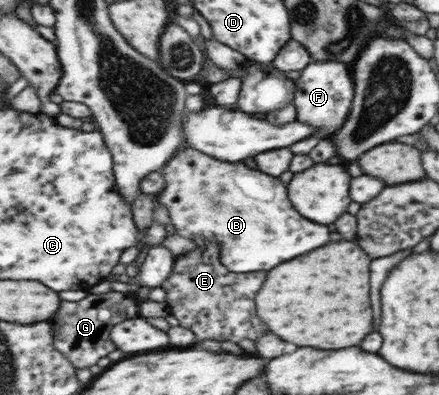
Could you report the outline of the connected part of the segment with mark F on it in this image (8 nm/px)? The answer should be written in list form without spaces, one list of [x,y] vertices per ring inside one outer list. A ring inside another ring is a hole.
[[[310,61],[302,70],[298,79],[295,97],[292,103],[295,107],[297,121],[319,127],[321,131],[335,131],[347,116],[351,97],[353,97],[353,82],[345,63],[338,61]]]

